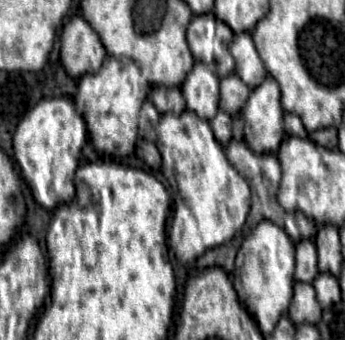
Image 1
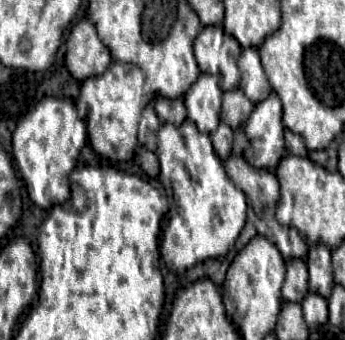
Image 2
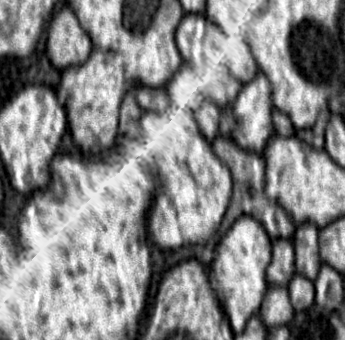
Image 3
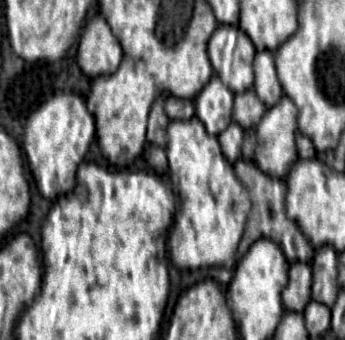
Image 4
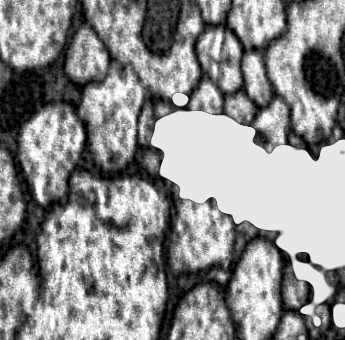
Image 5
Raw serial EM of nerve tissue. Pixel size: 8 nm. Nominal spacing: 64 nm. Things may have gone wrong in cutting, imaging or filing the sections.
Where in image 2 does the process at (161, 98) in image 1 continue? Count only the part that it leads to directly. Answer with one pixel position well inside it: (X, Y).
(170, 110)

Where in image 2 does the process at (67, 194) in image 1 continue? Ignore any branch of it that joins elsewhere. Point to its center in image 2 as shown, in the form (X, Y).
(49, 139)

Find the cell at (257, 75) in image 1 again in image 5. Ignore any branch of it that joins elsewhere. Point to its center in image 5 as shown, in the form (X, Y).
(257, 85)

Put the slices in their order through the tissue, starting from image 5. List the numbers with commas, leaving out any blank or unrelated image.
5, 4, 3, 2, 1

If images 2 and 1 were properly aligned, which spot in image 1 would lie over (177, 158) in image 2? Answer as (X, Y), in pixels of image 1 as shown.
(179, 149)

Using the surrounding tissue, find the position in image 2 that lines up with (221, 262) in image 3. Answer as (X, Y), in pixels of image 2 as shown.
(235, 283)

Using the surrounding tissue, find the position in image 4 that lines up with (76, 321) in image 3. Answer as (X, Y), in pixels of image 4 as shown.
(91, 337)

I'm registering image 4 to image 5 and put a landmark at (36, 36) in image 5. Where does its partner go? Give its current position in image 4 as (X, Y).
(49, 28)

